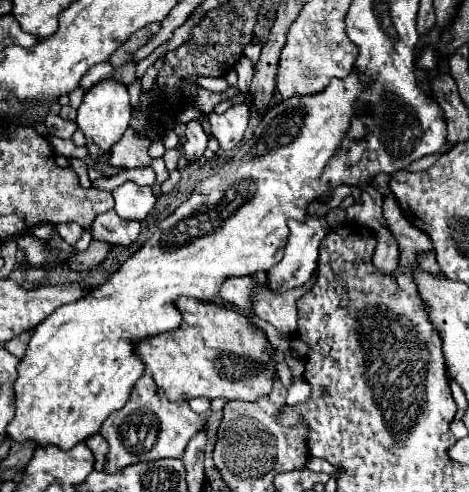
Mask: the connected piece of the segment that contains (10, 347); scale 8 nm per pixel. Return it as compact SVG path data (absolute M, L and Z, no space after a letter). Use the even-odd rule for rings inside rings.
M31 333L17 335L17 337L13 337L9 343L5 343L5 349L7 349L11 355L15 355L15 357L22 359L25 355L25 349L27 349L29 339L31 339Z

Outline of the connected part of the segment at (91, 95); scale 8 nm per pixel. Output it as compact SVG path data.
M103 79L85 93L83 103L77 109L77 121L75 123L87 139L87 151L89 151L91 161L99 161L99 157L109 153L109 149L127 131L129 119L131 119L131 107L129 107L129 93L127 93L125 85L121 85L113 79Z

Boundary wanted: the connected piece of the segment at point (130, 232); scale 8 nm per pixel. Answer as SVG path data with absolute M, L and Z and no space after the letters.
M115 211L101 213L91 225L91 235L95 241L105 241L109 245L129 247L137 241L141 225L137 221L125 221Z

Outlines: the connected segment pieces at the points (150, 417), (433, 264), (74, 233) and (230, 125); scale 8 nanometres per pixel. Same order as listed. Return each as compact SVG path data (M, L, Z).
M143 375L137 379L129 401L123 409L109 415L109 419L101 427L101 435L109 443L109 455L107 455L107 473L117 473L127 465L141 463L141 461L155 461L173 457L179 459L185 451L185 445L189 439L205 425L205 417L191 411L191 407L181 401L167 401L165 395L161 395L161 389L153 383L151 375Z
M435 251L417 253L417 263L421 263L421 265L419 265L421 269L433 269L433 271L437 271L437 275L441 275L441 273L439 273L439 265L437 265L437 261L435 261Z
M61 223L61 225L57 225L57 231L69 245L75 245L83 233L83 229L77 223Z
M235 105L221 115L211 113L207 117L211 123L213 137L219 141L219 149L231 151L243 139L243 133L245 133L247 123L249 123L249 107L247 105Z

